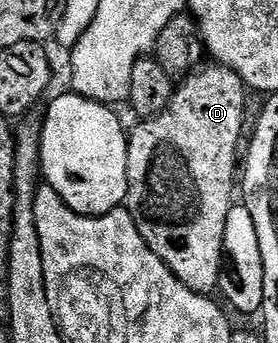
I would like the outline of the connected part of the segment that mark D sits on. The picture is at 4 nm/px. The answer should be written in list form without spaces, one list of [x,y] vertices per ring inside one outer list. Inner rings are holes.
[[[204,65],[182,79],[178,83],[175,95],[169,100],[167,107],[155,118],[142,119],[138,123],[139,127],[135,131],[132,129],[127,139],[127,201],[125,209],[133,216],[141,236],[145,236],[145,244],[149,244],[149,248],[153,248],[153,252],[157,252],[157,256],[161,256],[161,260],[171,269],[173,276],[177,276],[177,280],[181,280],[181,284],[185,284],[185,288],[189,288],[198,294],[214,295],[216,293],[214,290],[219,286],[219,273],[225,270],[225,251],[223,249],[225,244],[225,220],[229,220],[229,212],[233,205],[231,197],[234,194],[236,197],[237,194],[235,161],[238,158],[240,161],[241,158],[239,137],[241,136],[241,120],[245,112],[247,96],[248,91],[237,76],[237,72],[233,72],[228,66]]]

